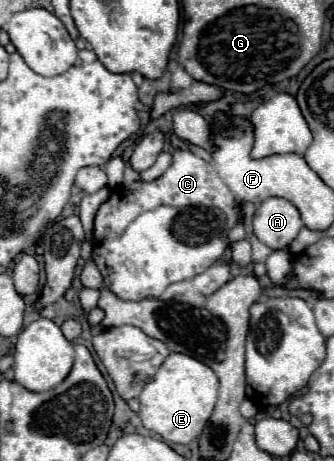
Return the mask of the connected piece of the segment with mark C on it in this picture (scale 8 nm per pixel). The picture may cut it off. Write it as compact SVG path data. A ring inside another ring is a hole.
M176 149L166 173L150 183L136 181L112 189L110 199L100 205L94 221L92 261L104 277L104 285L124 301L142 301L158 297L168 285L192 279L214 265L228 249L228 229L244 221L236 197L214 173L214 167L188 149Z

